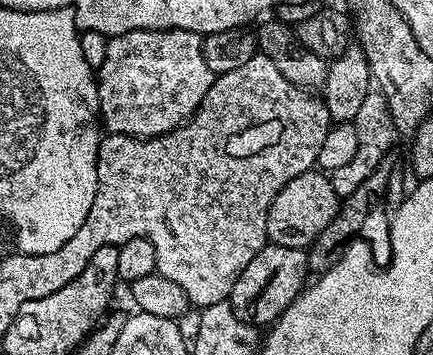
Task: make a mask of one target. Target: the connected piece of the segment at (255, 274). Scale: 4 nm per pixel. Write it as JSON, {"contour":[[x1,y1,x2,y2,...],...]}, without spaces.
{"contour":[[269,241,254,261,242,269,238,281,234,281,230,296,233,311,242,322,251,323,257,329,267,328,299,297,309,279,308,252,305,248,287,247]]}

